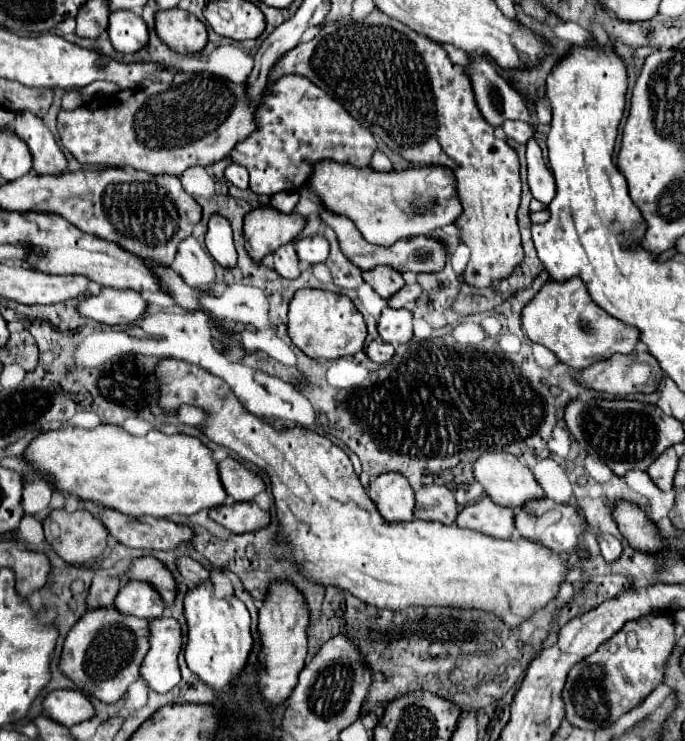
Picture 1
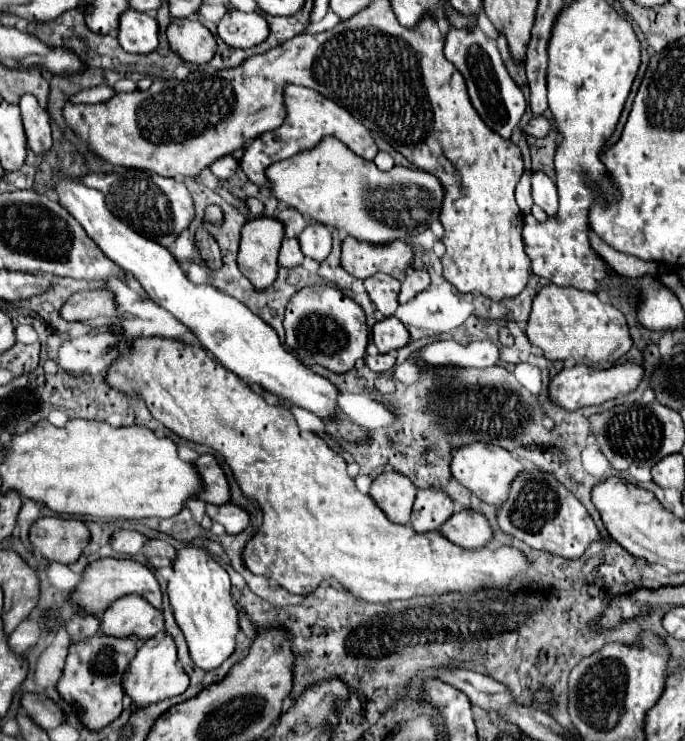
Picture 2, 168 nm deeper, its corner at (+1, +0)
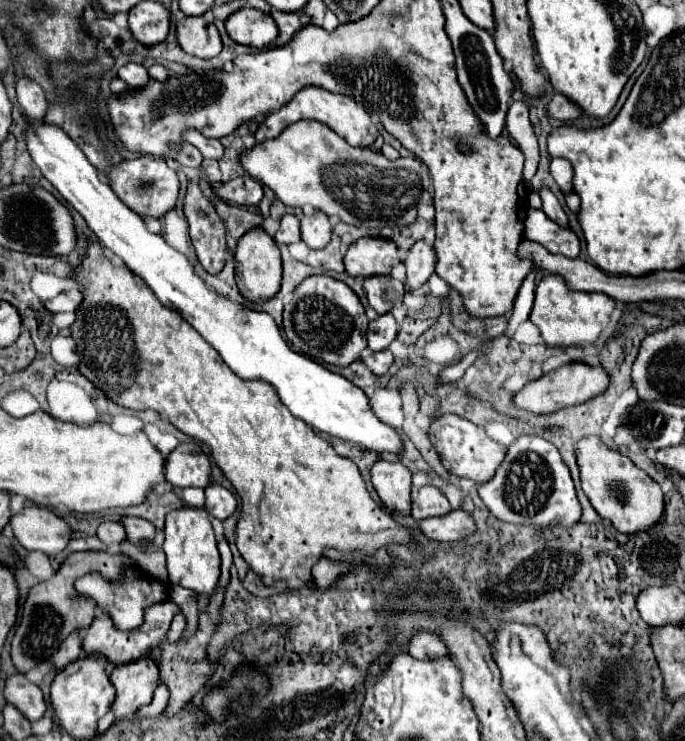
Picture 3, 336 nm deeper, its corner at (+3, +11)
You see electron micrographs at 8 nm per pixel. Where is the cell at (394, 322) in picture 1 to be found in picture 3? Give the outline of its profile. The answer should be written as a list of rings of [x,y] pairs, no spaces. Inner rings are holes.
[[[391,312],[379,316],[377,320],[369,322],[369,328],[367,328],[367,342],[369,342],[369,350],[373,352],[379,352],[379,350],[385,350],[397,336],[397,322],[393,318]]]

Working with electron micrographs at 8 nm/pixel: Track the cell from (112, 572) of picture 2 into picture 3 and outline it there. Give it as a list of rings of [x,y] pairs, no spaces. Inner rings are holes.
[[[75,552],[75,554],[69,554],[61,562],[57,572],[49,580],[33,586],[27,594],[25,604],[23,604],[21,622],[15,628],[15,636],[11,642],[11,660],[13,660],[15,668],[21,674],[29,672],[31,668],[47,662],[71,632],[75,632],[75,630],[81,632],[91,626],[91,622],[97,614],[97,606],[93,604],[93,600],[81,600],[77,596],[77,592],[73,592],[73,584],[79,576],[97,568],[97,572],[101,572],[105,578],[117,580],[117,578],[121,578],[121,572],[125,570],[125,566],[135,566],[135,562],[123,554]]]

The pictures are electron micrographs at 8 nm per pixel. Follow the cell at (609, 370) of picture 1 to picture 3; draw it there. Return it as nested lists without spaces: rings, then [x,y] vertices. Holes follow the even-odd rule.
[[[581,362],[575,364],[565,364],[557,370],[551,370],[547,374],[543,374],[541,378],[529,382],[523,390],[519,390],[513,396],[513,404],[521,410],[533,412],[533,414],[553,414],[561,408],[569,408],[569,406],[577,406],[583,404],[587,400],[591,400],[593,396],[601,394],[603,390],[607,390],[609,386],[609,376],[601,366],[587,366]]]

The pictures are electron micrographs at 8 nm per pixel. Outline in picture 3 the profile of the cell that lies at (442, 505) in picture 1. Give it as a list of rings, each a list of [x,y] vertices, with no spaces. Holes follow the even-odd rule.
[[[435,486],[413,488],[411,502],[413,502],[411,516],[415,520],[423,520],[423,518],[431,518],[431,516],[445,516],[453,510],[449,500]]]

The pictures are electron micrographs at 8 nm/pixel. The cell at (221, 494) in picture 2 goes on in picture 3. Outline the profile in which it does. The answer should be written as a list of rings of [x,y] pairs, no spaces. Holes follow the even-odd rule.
[[[195,442],[179,444],[165,458],[165,480],[175,488],[205,488],[209,472],[209,458]]]

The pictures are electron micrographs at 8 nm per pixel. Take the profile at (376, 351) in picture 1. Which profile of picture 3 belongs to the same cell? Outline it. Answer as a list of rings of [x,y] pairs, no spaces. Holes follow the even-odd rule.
[[[381,350],[381,352],[375,352],[375,354],[369,354],[367,358],[363,358],[363,362],[367,364],[367,368],[375,374],[375,376],[381,376],[389,370],[389,366],[393,364],[393,354],[389,350]]]

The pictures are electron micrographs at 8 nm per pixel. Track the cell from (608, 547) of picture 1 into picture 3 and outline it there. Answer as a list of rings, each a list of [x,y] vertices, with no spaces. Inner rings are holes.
[[[537,434],[519,436],[513,444],[509,444],[495,476],[479,484],[477,490],[493,516],[509,520],[511,524],[537,524],[539,528],[549,528],[553,524],[569,526],[581,518],[581,506],[569,468],[561,460],[559,450]]]

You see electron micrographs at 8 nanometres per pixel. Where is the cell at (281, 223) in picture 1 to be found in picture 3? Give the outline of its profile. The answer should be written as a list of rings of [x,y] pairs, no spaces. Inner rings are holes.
[[[259,226],[249,230],[237,244],[235,252],[235,282],[241,296],[249,302],[269,300],[281,288],[281,254],[275,240]]]

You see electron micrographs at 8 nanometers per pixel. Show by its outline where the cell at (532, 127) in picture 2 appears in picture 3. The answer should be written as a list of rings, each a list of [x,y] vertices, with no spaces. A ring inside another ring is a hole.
[[[555,94],[547,106],[549,114],[557,120],[575,120],[577,116],[581,116],[581,110],[563,94]]]

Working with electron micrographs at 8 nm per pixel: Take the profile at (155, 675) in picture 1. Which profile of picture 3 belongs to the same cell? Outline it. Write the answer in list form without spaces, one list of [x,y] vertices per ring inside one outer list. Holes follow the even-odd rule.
[[[145,656],[137,664],[125,664],[125,668],[115,668],[109,676],[117,694],[111,706],[115,718],[135,714],[141,706],[151,704],[153,692],[159,684],[159,670],[155,662]]]

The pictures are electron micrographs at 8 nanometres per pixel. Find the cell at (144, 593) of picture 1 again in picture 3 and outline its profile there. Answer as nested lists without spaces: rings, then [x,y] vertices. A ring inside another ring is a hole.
[[[159,602],[149,606],[149,612],[145,612],[145,624],[143,628],[137,628],[133,632],[117,632],[117,628],[113,628],[113,622],[109,620],[109,616],[105,614],[97,614],[97,618],[93,620],[93,624],[87,628],[85,636],[83,636],[83,654],[85,656],[93,656],[99,654],[103,656],[113,668],[121,666],[121,664],[129,664],[135,662],[143,656],[147,656],[155,646],[161,644],[161,640],[167,636],[167,630],[171,626],[173,616],[179,612],[179,606],[173,602]]]

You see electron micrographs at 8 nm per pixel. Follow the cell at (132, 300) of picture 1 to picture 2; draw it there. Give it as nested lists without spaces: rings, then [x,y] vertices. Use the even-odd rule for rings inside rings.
[[[91,289],[75,293],[61,311],[67,321],[87,321],[95,317],[117,317],[117,301],[109,289]]]

